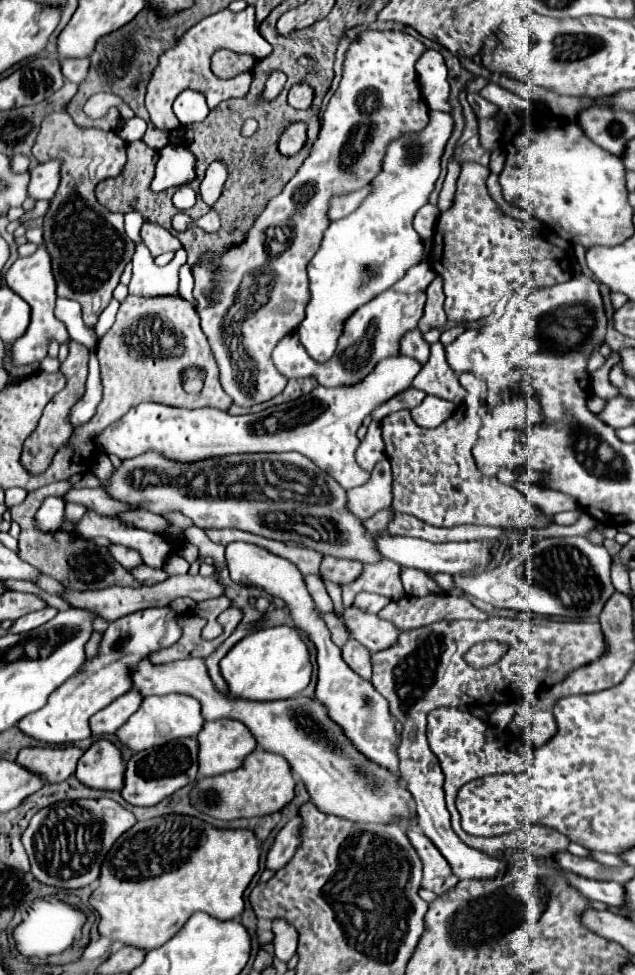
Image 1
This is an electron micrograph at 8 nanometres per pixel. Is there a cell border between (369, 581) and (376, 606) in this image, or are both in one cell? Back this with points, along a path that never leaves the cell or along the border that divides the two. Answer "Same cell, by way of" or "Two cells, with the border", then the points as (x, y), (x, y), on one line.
Two cells, with the border (352, 606), (355, 597), (362, 592), (378, 593), (379, 595), (383, 595), (383, 597), (390, 599), (390, 601)

